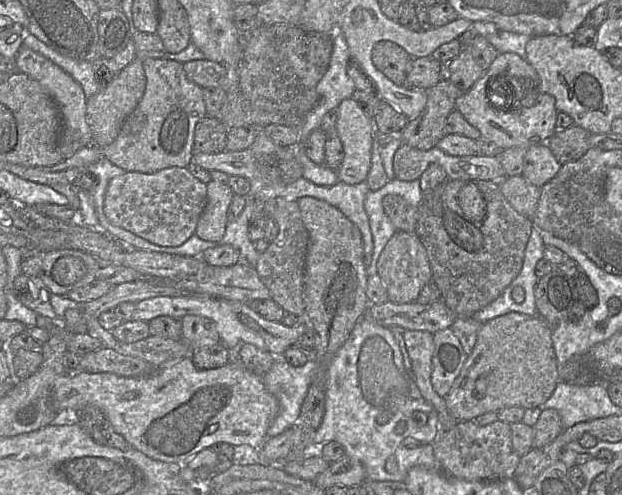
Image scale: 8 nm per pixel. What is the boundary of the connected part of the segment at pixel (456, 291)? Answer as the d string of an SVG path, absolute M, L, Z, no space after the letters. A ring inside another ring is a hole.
M447 180L445 183L442 184L442 187L439 191L435 193L435 203L431 206L431 208L419 208L419 219L417 225L416 234L420 238L426 252L428 255L429 263L431 266L433 278L432 281L438 286L441 291L441 298L444 300L445 304L458 316L458 317L473 317L478 311L489 305L493 302L496 298L498 298L503 291L512 283L512 281L518 276L522 269L523 259L525 248L527 242L531 235L532 230L532 220L527 218L521 214L519 214L505 199L503 194L499 188L499 182L497 181L490 181L490 180ZM468 182L474 182L475 186L481 192L485 202L486 202L486 214L484 218L480 221L473 221L465 213L462 211L458 195L459 191L463 186L465 186Z

